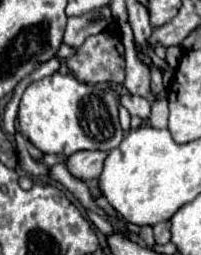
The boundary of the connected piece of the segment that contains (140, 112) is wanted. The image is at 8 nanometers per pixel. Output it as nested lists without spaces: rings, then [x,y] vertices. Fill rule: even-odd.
[[[121,95],[121,105],[131,113],[131,115],[137,115],[141,117],[143,121],[149,119],[151,115],[151,103],[139,95]]]

